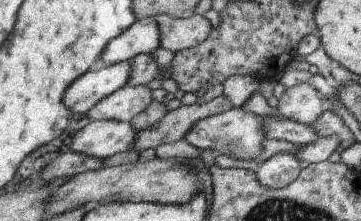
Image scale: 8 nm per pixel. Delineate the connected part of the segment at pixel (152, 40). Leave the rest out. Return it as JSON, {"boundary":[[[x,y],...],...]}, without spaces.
{"boundary":[[[155,17],[139,19],[123,35],[113,40],[102,57],[101,65],[113,65],[135,59],[162,46],[160,25]]]}

